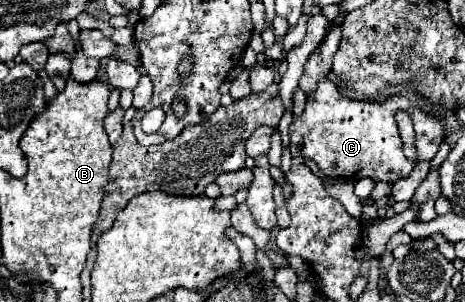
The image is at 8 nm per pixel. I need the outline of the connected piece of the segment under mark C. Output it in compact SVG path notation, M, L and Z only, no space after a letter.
M327 77L321 79L317 89L307 95L303 113L291 123L291 155L313 159L319 169L333 179L359 181L369 177L373 181L395 183L403 177L409 177L415 161L409 161L403 155L403 143L395 123L397 109L403 109L413 117L413 125L417 131L417 161L433 159L445 135L445 123L441 119L425 113L415 103L399 95L393 95L385 101L347 99Z

